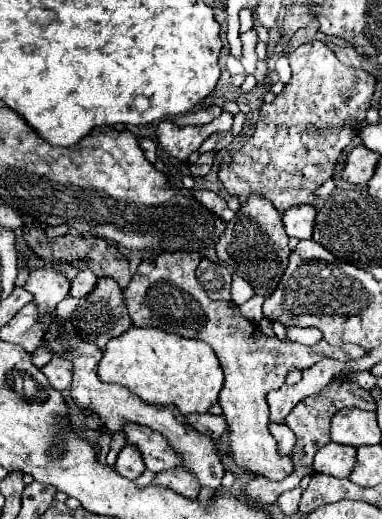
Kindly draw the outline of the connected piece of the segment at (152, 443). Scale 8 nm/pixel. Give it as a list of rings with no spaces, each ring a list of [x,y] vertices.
[[[134,423],[124,425],[124,433],[128,437],[128,443],[140,447],[144,463],[150,471],[160,473],[182,467],[182,457],[174,453],[174,449],[168,445],[168,439],[164,439],[160,433]]]

